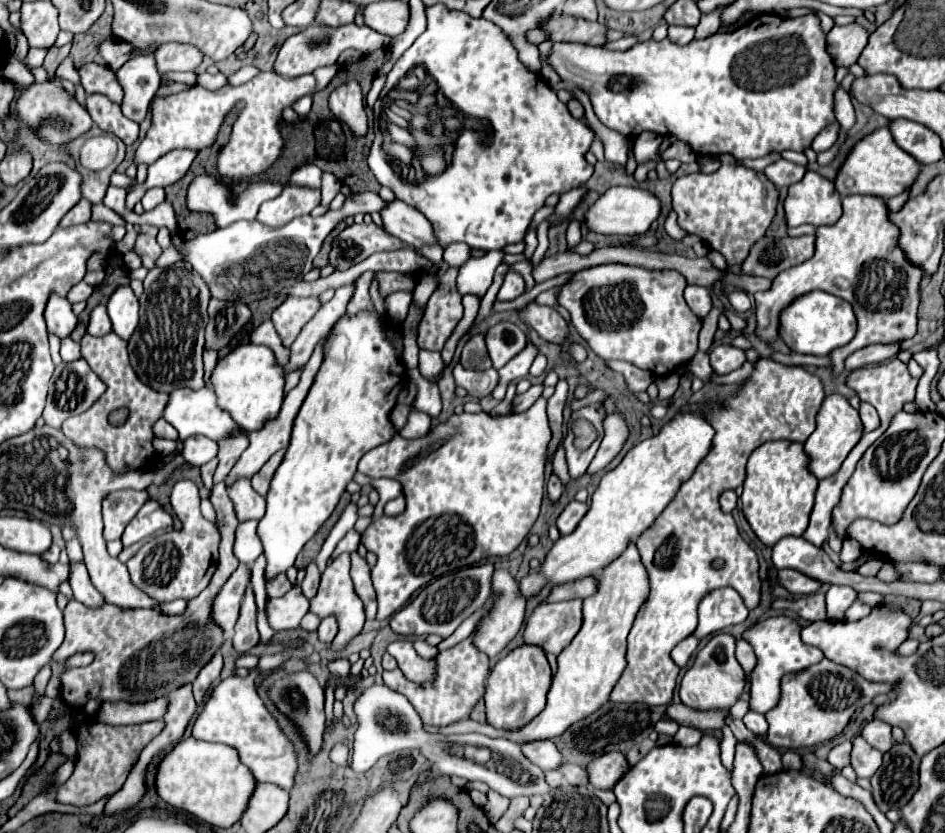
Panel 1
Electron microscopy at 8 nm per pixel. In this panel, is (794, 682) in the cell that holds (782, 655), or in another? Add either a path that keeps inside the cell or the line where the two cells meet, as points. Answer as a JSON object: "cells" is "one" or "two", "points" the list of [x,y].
{"cells":"two","points":[[765,714],[779,703],[781,698],[781,681],[785,675],[804,671],[814,664],[820,663],[824,658]]}

